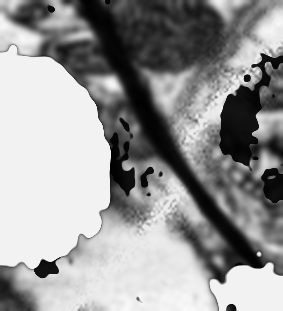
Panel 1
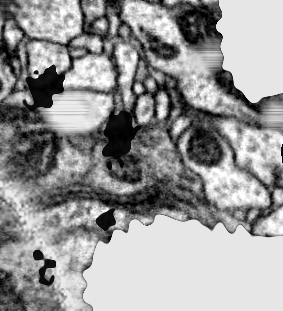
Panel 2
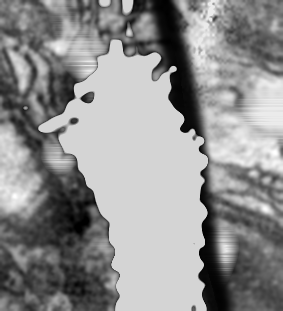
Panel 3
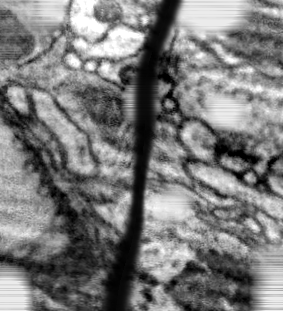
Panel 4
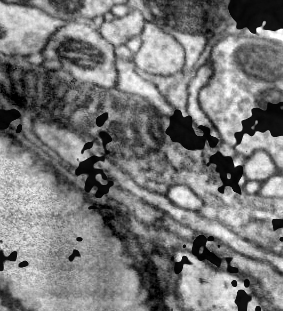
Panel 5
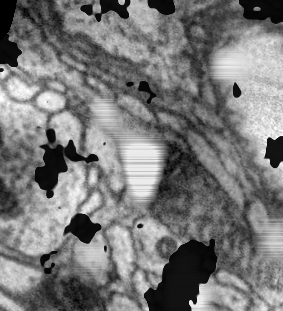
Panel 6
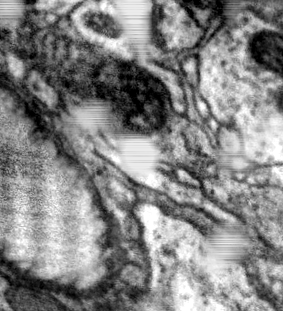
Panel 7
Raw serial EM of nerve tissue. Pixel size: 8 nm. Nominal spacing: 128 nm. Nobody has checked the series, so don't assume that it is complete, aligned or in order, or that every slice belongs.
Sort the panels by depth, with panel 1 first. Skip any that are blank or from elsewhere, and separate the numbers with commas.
1, 5, 7, 6, 4, 3, 2

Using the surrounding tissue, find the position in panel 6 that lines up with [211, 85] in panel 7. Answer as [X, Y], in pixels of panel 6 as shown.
[76, 182]

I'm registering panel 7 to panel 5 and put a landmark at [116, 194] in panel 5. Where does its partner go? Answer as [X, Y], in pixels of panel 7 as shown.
[110, 163]

